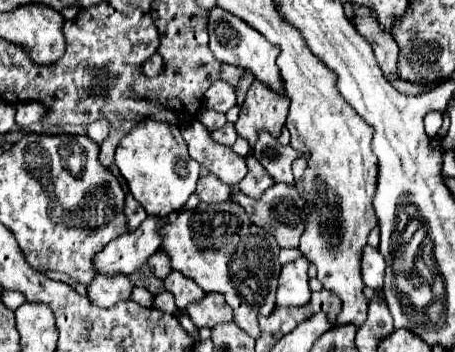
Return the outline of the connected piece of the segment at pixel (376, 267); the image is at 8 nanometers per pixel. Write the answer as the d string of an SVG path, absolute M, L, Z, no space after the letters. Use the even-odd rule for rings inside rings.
M366 246L366 250L362 250L362 280L368 288L372 290L382 288L384 266L386 266L384 258L376 248Z

